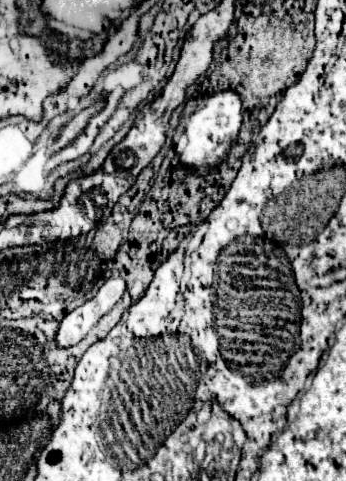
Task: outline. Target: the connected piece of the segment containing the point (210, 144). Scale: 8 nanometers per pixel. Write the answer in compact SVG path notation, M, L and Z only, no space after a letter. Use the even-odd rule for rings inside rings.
M222 91L210 97L208 105L196 113L192 113L188 125L186 125L186 137L188 145L180 155L180 161L188 167L192 167L198 173L208 173L210 167L216 167L222 163L230 151L232 141L238 137L242 125L242 113L240 113L240 99L234 91Z

